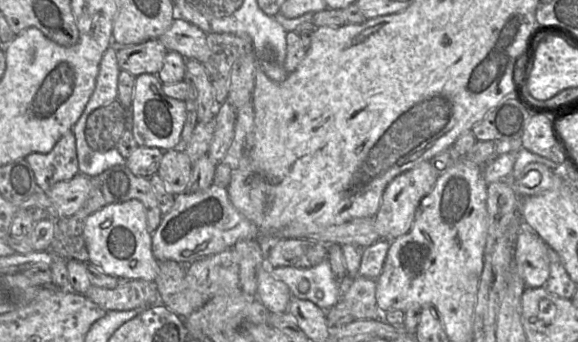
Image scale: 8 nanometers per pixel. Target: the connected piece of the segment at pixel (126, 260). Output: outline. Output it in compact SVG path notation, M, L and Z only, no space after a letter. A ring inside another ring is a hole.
M132 199L102 207L86 219L83 235L89 254L88 262L105 274L123 281L156 280L160 266L152 253L152 237L147 230L146 210L140 201Z

